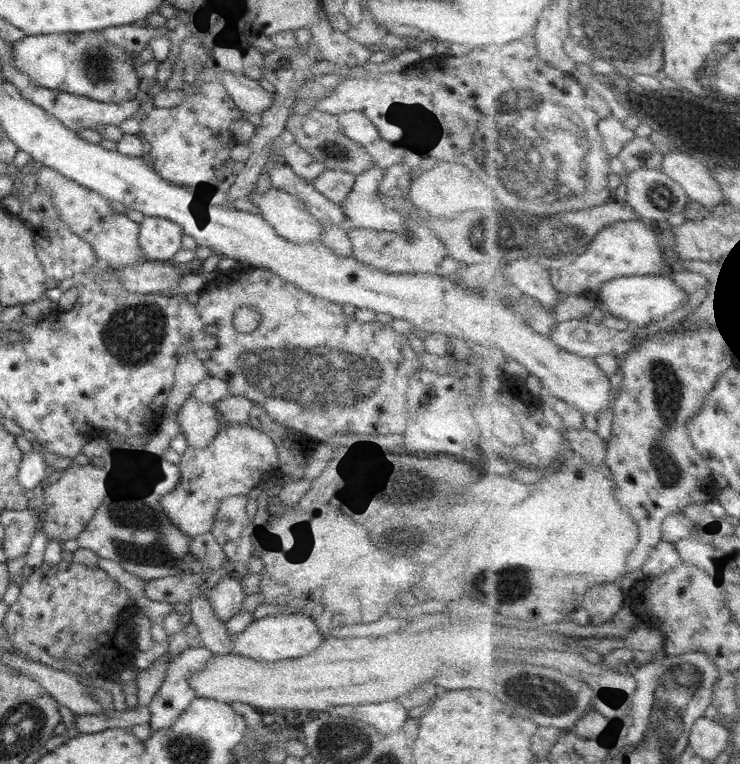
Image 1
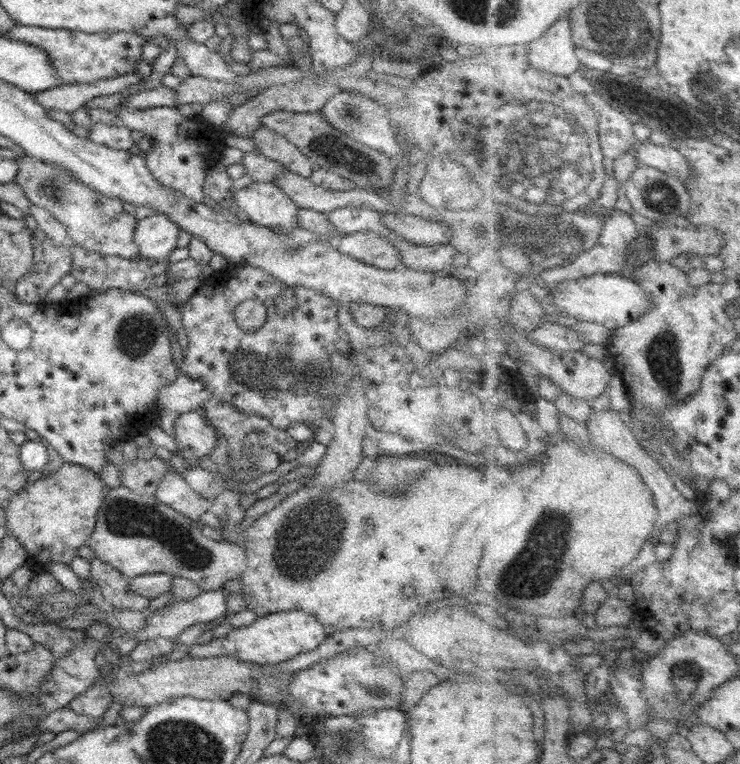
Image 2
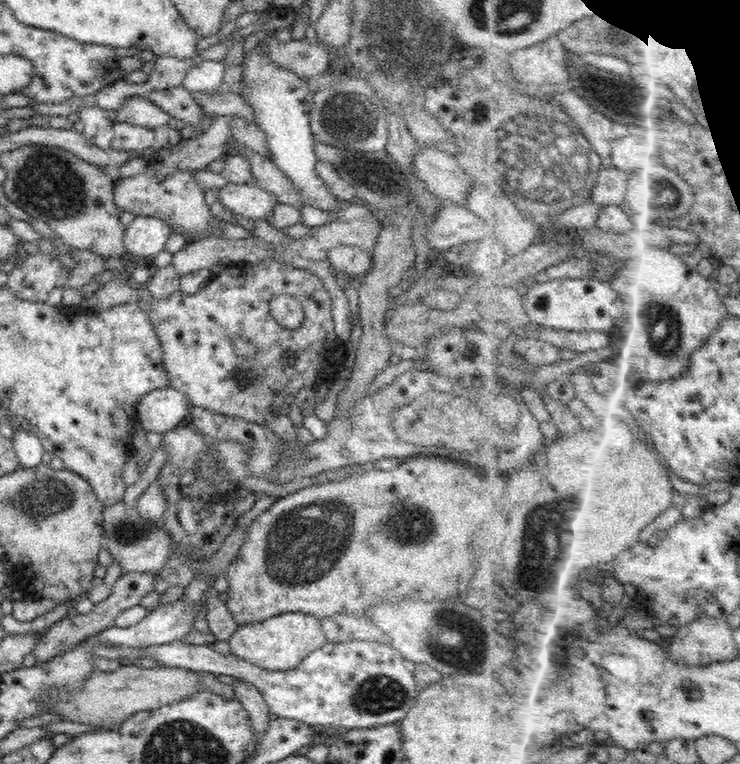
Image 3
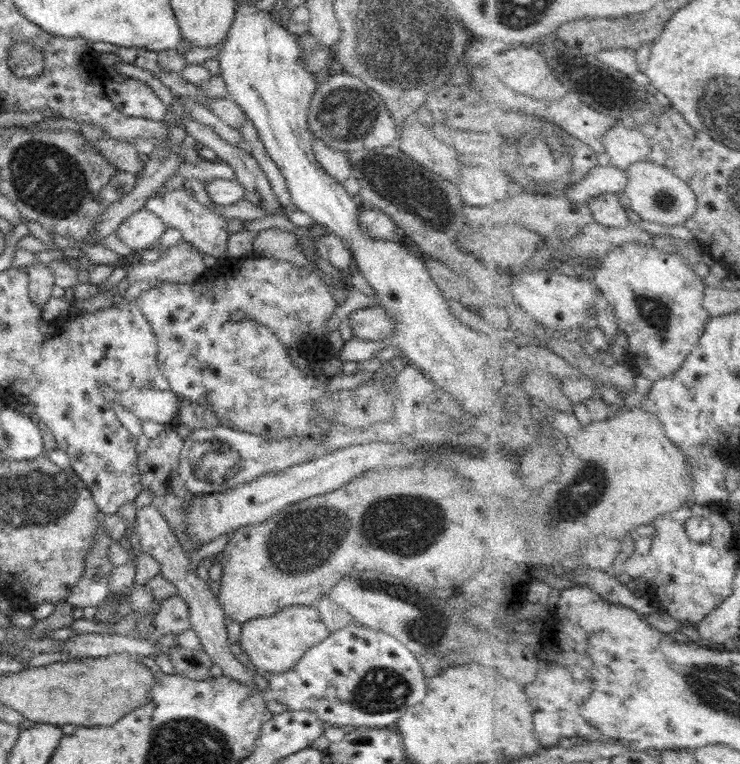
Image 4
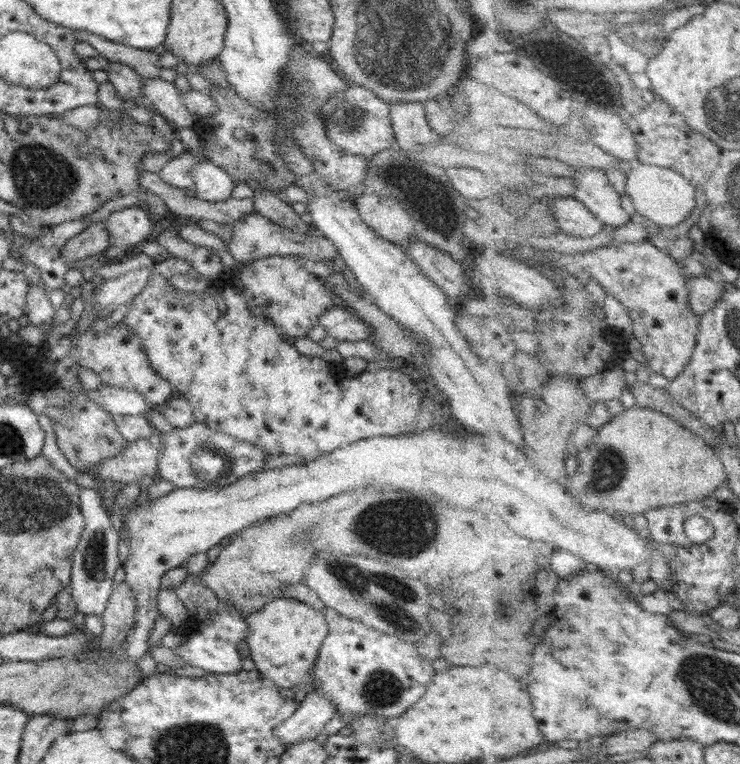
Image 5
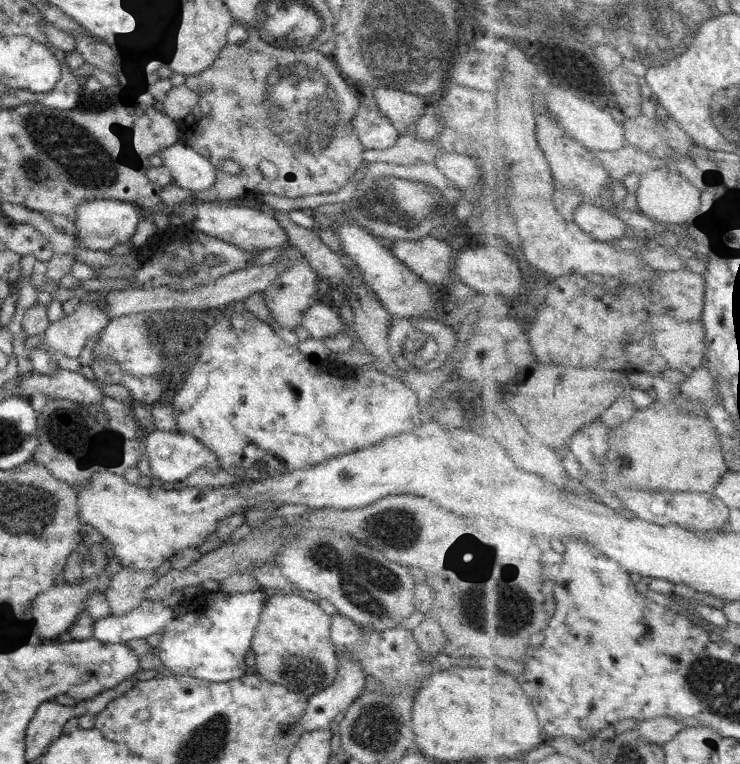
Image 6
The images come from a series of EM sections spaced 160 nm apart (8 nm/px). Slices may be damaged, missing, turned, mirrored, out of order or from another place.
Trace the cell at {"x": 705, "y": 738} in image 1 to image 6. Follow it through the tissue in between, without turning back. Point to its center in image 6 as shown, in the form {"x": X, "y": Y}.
{"x": 734, "y": 756}

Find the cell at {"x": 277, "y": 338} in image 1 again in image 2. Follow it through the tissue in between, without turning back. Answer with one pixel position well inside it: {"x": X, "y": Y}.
{"x": 284, "y": 371}

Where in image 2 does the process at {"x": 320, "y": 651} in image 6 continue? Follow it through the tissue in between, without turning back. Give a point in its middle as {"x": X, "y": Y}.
{"x": 270, "y": 640}

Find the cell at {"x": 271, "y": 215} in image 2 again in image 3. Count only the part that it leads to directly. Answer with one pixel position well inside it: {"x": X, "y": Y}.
{"x": 251, "y": 205}

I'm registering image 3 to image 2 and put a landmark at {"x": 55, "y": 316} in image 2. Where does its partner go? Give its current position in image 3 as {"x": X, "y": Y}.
{"x": 54, "y": 320}

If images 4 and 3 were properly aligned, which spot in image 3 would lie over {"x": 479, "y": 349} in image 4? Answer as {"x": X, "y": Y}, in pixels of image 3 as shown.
{"x": 478, "y": 353}

